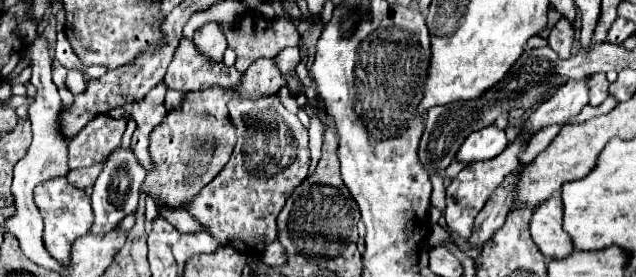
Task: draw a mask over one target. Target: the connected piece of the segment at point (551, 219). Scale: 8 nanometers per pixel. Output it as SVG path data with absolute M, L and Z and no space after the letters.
M553 196L535 208L531 218L531 236L545 258L571 254L571 240L561 228L561 198Z

